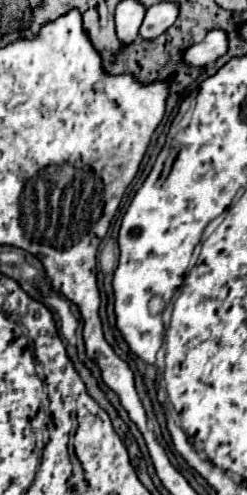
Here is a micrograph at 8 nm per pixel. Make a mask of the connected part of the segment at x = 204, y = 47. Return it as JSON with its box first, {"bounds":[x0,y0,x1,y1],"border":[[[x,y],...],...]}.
{"bounds":[185,29,229,67],"border":[[[213,29],[197,47],[189,47],[189,51],[185,51],[185,63],[193,67],[205,67],[223,57],[227,49],[229,49],[227,33],[223,29]]]}

